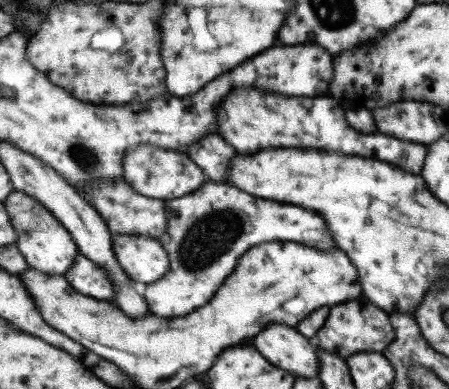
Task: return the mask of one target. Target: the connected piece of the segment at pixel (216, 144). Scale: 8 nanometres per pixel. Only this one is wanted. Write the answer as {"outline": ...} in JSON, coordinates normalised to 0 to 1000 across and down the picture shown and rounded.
{"outline":[[[470,342],[448,368],[430,373],[421,383],[421,398],[434,419],[448,419],[457,429],[457,445],[474,465],[506,465],[514,414],[532,398],[519,373],[510,373],[497,352]]]}

